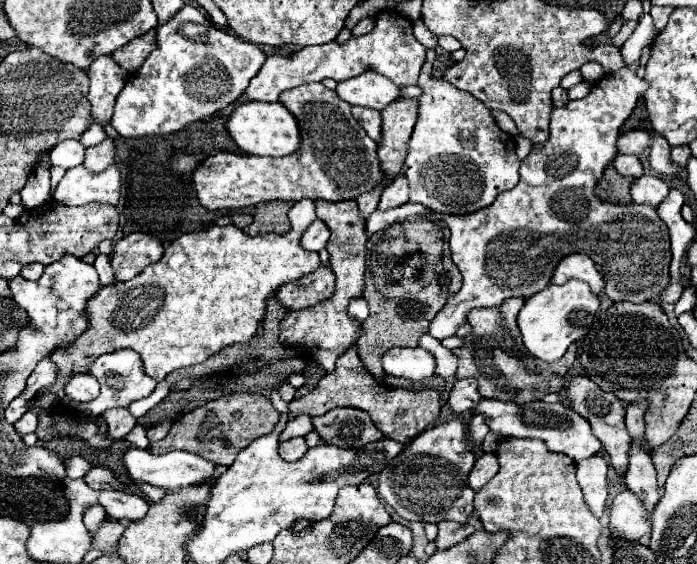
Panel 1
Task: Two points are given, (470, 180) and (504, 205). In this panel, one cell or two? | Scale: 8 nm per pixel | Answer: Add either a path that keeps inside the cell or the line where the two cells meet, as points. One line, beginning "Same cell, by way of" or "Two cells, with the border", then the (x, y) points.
Two cells, with the border (449, 214), (473, 213), (490, 206), (497, 199), (497, 196), (501, 195), (501, 192), (512, 190), (519, 183), (520, 168)

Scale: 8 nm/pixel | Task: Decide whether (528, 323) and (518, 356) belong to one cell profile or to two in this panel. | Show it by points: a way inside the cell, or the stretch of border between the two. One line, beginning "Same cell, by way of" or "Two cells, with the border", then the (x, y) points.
Two cells, with the border (525, 299), (524, 306), (521, 308), (516, 319), (523, 344), (530, 352), (530, 355), (546, 362)

